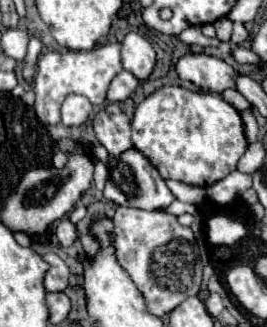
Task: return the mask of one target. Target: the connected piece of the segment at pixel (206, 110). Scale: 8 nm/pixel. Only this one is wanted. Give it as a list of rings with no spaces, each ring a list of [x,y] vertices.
[[[166,85],[146,97],[134,111],[132,145],[146,155],[164,179],[196,187],[210,187],[236,171],[238,159],[248,149],[240,113],[218,93]]]

